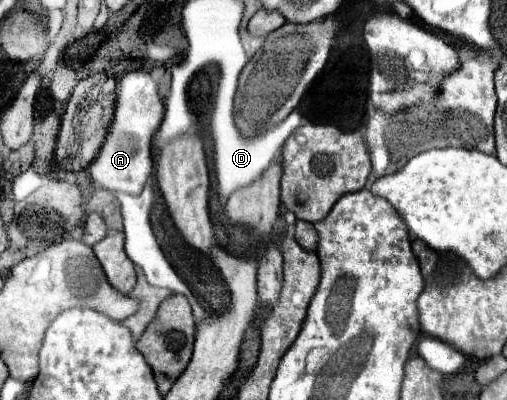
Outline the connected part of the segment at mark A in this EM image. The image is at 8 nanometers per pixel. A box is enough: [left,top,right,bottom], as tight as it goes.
[88,70,164,192]

